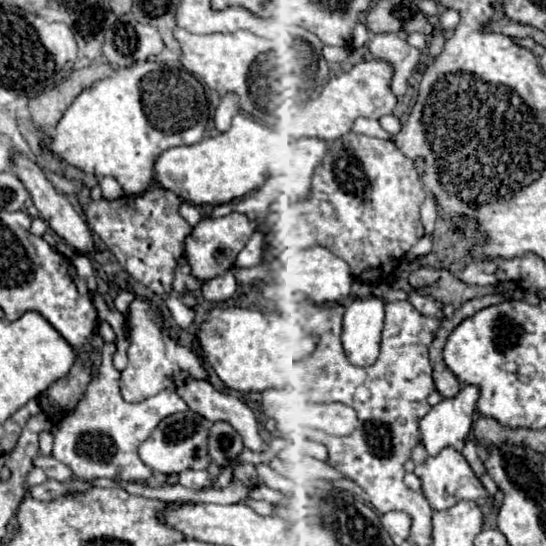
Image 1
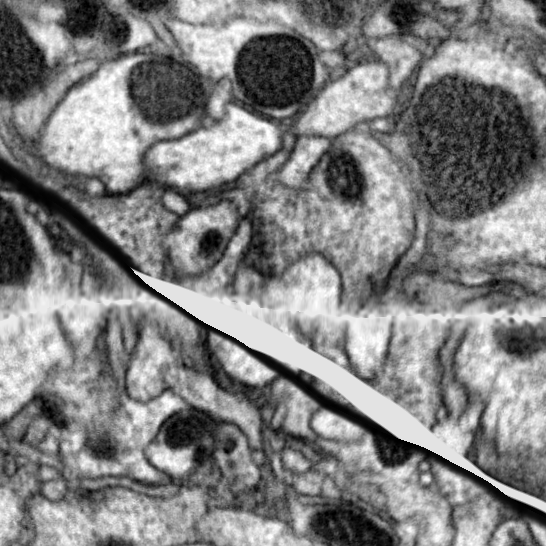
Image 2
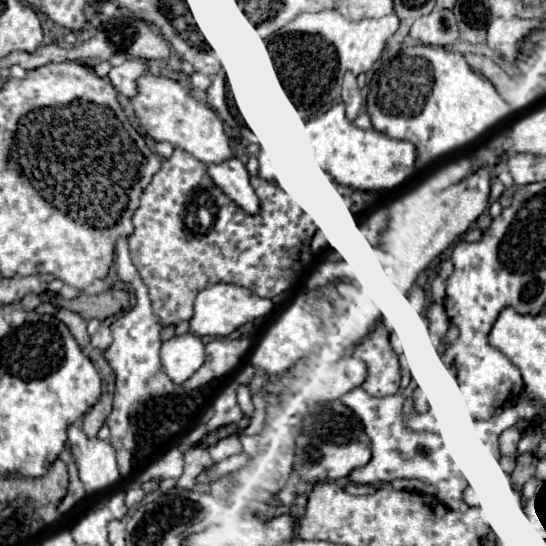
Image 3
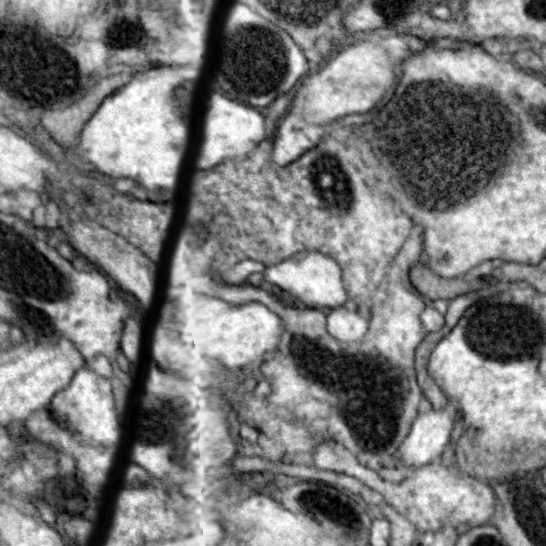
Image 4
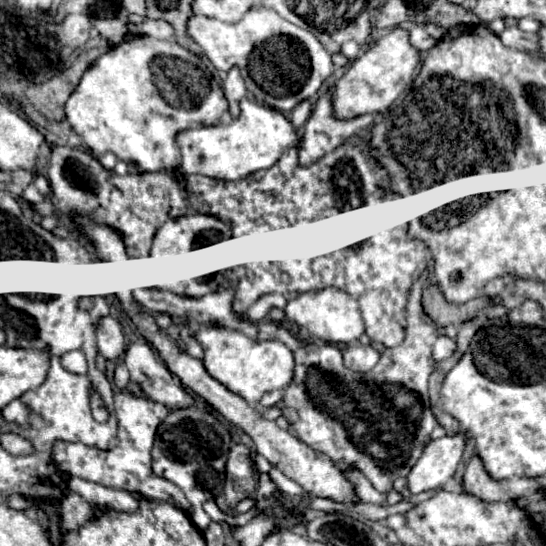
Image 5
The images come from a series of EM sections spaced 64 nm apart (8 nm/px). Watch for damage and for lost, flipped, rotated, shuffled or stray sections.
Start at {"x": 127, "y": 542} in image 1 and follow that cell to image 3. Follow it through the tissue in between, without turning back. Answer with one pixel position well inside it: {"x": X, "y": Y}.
{"x": 409, "y": 545}

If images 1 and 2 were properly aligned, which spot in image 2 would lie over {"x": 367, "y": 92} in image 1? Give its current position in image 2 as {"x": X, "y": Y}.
{"x": 362, "y": 94}

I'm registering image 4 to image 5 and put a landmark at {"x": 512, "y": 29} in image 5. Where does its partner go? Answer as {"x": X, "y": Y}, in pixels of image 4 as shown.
{"x": 502, "y": 49}

